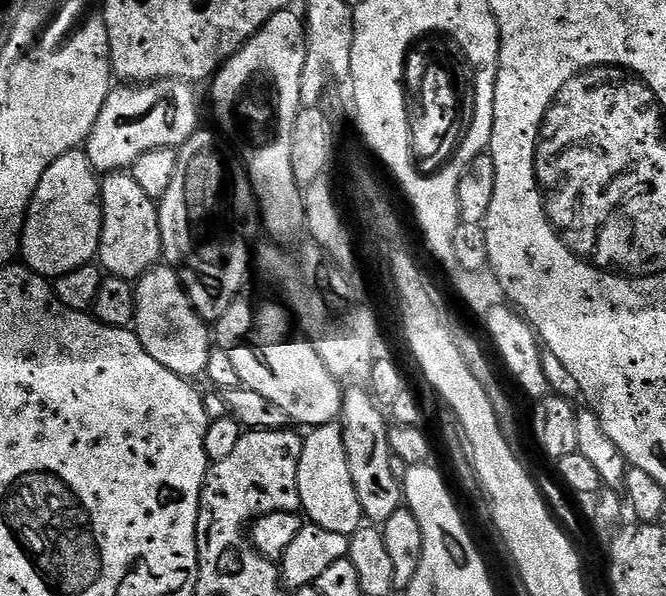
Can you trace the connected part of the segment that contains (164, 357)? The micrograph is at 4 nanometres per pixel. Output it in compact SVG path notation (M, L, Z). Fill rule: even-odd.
M167 266L151 268L145 276L140 277L135 290L134 331L146 354L150 354L154 362L162 362L162 366L174 374L185 378L203 377L206 362L210 362L214 336L206 321L197 314L176 271Z

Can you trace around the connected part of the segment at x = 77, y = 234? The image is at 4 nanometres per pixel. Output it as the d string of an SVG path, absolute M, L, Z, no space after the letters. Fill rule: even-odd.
M84 150L62 154L48 167L46 174L42 174L42 182L38 182L20 238L19 251L22 256L24 252L22 260L27 267L39 276L55 278L97 259L104 213L100 205L101 183Z

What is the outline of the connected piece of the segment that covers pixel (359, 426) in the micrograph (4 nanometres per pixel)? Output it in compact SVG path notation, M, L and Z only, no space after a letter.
M356 388L350 389L349 392L345 391L338 420L344 430L346 462L350 466L354 494L358 494L358 502L364 511L364 519L373 525L383 526L394 514L394 510L402 506L402 484L395 481L390 474L392 447L388 445L389 425L384 425L379 412L381 409L371 399L369 400Z

